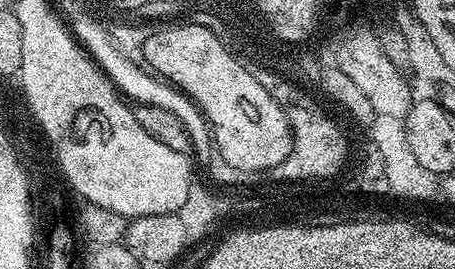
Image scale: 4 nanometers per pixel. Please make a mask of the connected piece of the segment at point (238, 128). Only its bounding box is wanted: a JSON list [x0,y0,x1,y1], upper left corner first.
[144,23,291,172]

